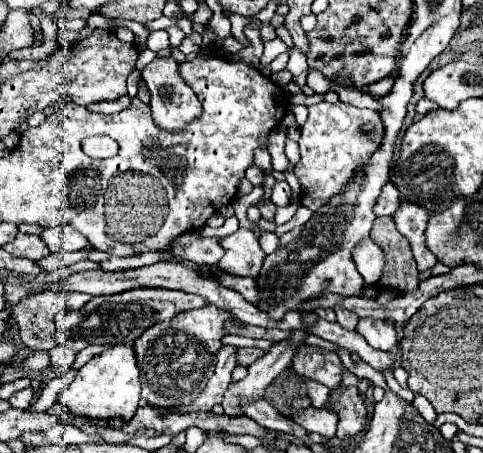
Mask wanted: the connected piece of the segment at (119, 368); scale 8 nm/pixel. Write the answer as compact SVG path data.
M114 345L96 355L78 371L76 379L58 395L56 401L74 415L98 421L120 419L128 423L140 403L140 371L136 369L136 355L132 353L132 347Z

